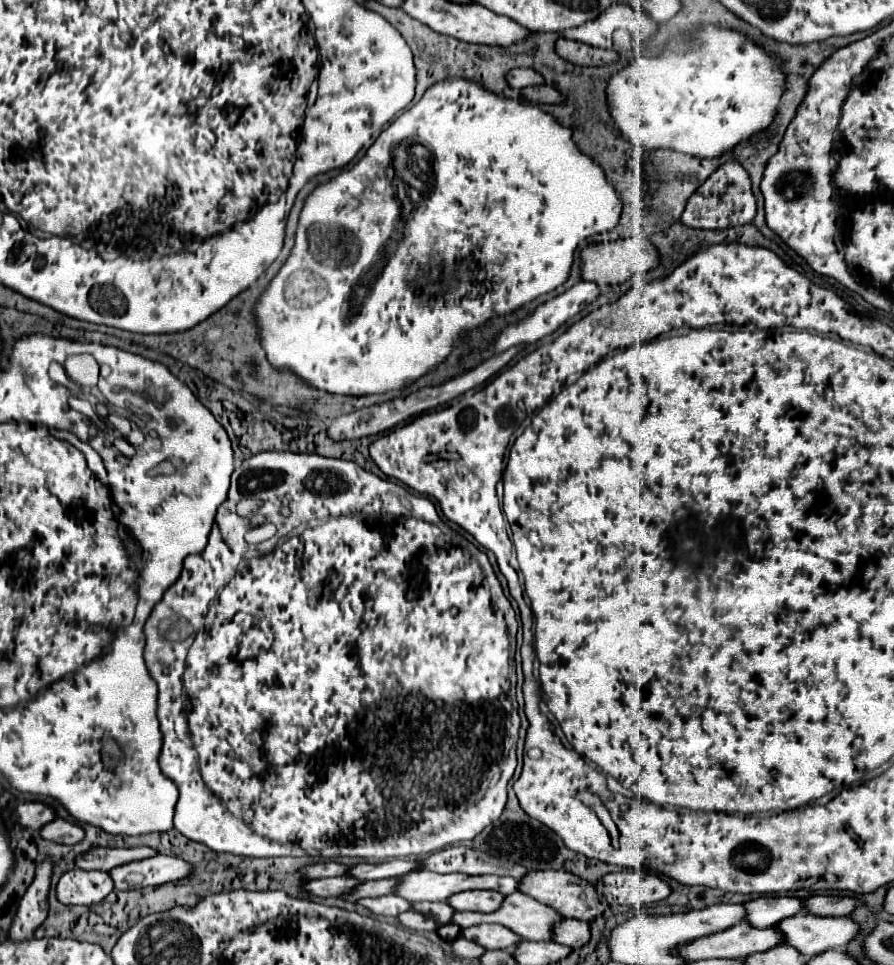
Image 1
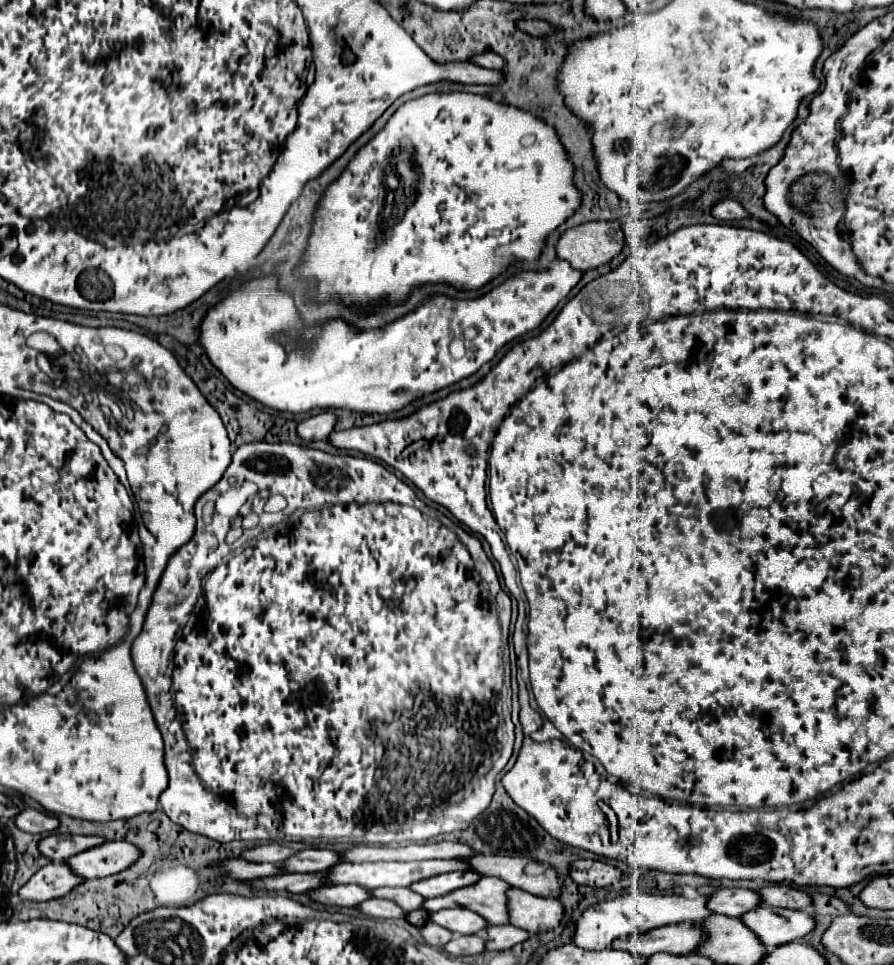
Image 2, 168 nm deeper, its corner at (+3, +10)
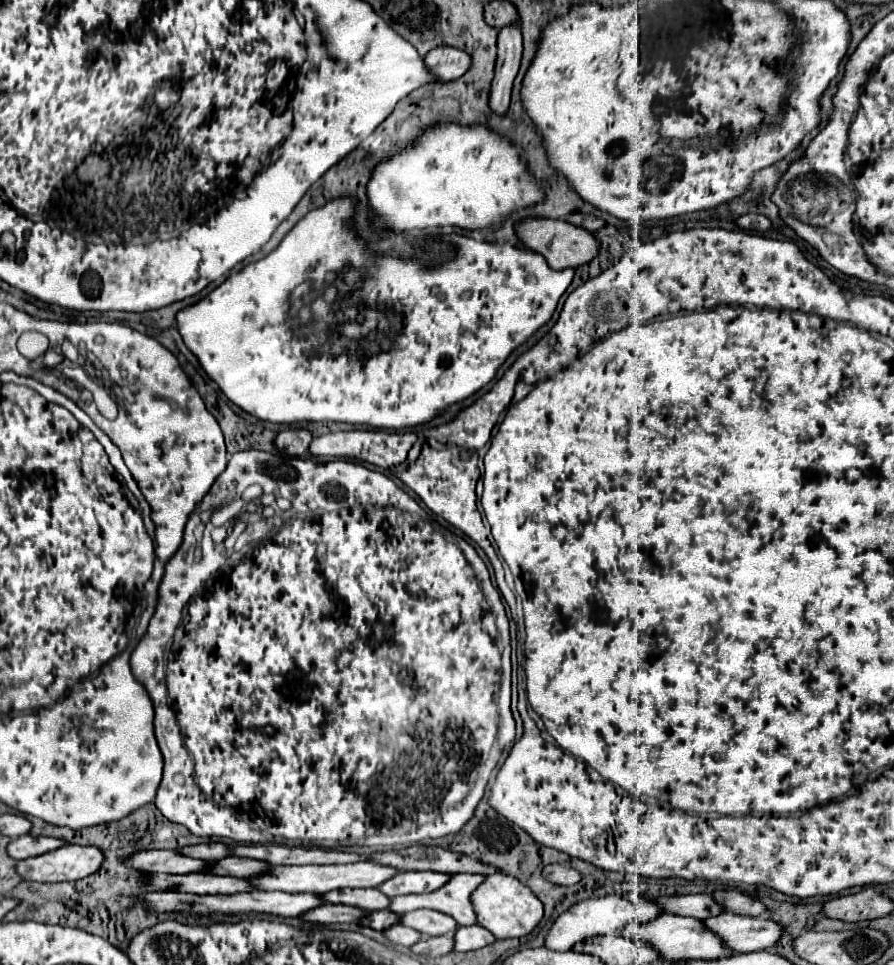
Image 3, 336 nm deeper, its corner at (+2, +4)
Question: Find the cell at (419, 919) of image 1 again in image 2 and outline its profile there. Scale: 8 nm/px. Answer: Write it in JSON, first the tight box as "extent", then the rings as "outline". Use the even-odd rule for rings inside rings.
{"extent":[356,897,404,919],"outline":[[[372,897],[368,901],[362,901],[356,909],[366,917],[382,917],[382,919],[402,919],[404,917],[404,911],[386,899],[374,899]]]}

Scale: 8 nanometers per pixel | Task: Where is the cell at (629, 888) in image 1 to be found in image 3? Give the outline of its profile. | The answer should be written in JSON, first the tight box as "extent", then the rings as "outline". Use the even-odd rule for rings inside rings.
{"extent":[543,865,581,885],"outline":[[[547,865],[543,867],[543,875],[557,885],[577,885],[581,881],[581,873],[571,865]]]}

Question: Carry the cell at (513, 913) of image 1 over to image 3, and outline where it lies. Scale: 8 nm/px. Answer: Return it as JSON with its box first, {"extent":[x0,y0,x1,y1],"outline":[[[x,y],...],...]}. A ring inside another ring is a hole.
{"extent":[389,873,485,925],"outline":[[[457,873],[451,875],[451,881],[445,887],[433,893],[393,897],[389,909],[395,913],[409,913],[415,909],[435,909],[451,915],[459,925],[475,925],[477,913],[473,911],[473,901],[469,899],[469,895],[473,895],[473,891],[481,885],[481,879],[485,877]]]}

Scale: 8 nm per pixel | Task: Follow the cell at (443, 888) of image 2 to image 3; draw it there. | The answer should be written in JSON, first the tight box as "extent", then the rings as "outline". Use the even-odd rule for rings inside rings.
{"extent":[379,871,449,895],"outline":[[[403,871],[397,877],[385,881],[379,891],[385,895],[419,895],[437,891],[437,887],[449,883],[449,875],[445,873],[433,873],[433,871]]]}

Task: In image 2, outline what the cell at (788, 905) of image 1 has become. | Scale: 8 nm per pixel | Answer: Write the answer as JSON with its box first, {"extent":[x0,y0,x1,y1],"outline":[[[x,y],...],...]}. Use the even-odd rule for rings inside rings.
{"extent":[706,889,760,917],"outline":[[[718,889],[714,895],[708,897],[706,907],[712,913],[740,917],[748,909],[754,909],[760,903],[758,893],[750,889]]]}

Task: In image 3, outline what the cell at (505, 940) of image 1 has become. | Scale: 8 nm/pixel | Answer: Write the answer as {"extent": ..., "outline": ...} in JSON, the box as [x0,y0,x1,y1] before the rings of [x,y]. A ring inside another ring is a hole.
{"extent":[401,909,457,937],"outline":[[[419,909],[419,911],[411,911],[401,915],[401,925],[413,927],[429,937],[433,935],[453,935],[453,931],[457,931],[457,921],[449,919],[449,915],[441,915],[439,911],[431,911],[431,909]]]}

